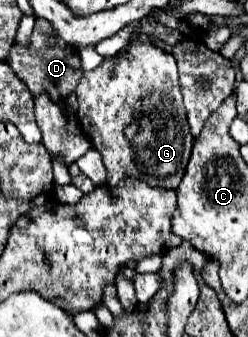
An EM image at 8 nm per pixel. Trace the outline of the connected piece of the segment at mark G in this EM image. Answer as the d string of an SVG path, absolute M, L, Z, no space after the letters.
M130 42L124 54L120 56L116 54L114 58L104 58L104 62L96 70L84 72L76 88L76 96L78 96L78 112L76 112L78 124L82 128L82 134L88 136L92 146L104 158L104 166L108 170L108 186L116 186L122 178L130 176L130 178L140 178L148 186L160 186L172 190L178 188L192 152L194 138L186 122L176 60L172 54L164 52L154 44Z

